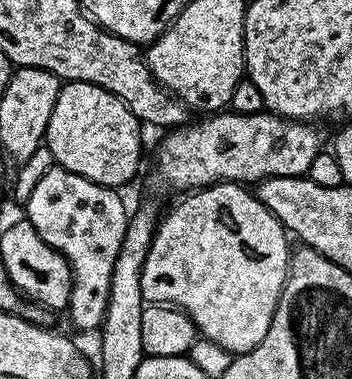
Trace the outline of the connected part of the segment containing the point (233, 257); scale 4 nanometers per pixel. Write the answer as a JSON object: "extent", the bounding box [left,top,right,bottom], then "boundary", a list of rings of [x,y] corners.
{"extent":[142,182,290,354],"boundary":[[[231,182],[189,191],[181,204],[174,205],[165,216],[163,213],[142,266],[142,294],[147,303],[179,308],[196,323],[203,339],[214,341],[231,354],[254,350],[266,338],[290,267],[289,233],[279,218],[248,192],[247,187]]]}

